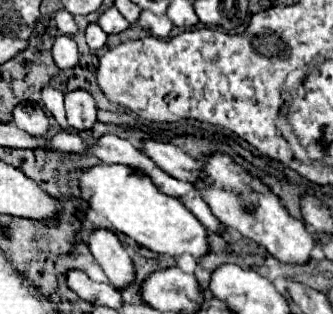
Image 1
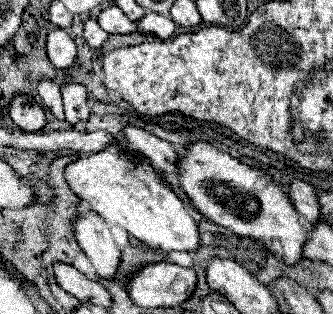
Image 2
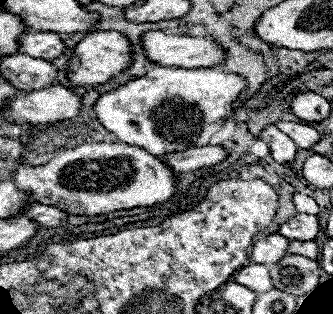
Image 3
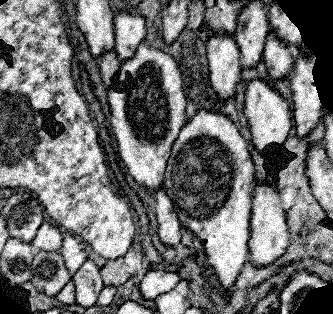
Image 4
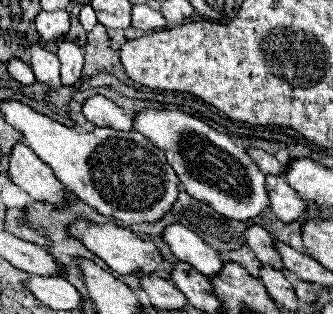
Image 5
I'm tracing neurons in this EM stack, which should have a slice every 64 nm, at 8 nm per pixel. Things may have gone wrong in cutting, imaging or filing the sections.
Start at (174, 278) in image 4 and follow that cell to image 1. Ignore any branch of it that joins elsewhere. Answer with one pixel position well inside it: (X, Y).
(81, 110)

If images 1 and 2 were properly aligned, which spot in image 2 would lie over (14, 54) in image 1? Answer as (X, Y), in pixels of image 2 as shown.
(10, 52)

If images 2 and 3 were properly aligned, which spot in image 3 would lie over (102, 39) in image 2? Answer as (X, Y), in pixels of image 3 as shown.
(296, 204)

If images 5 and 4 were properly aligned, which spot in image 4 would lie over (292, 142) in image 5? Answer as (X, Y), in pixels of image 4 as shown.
(76, 72)

